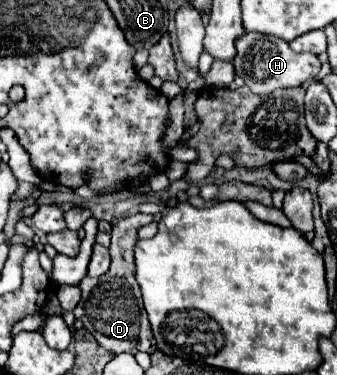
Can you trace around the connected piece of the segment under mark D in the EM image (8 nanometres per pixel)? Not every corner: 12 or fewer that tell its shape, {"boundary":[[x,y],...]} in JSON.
{"boundary":[[112,228],[110,270],[80,282],[76,320],[114,354],[154,352],[134,278],[136,230]]}

